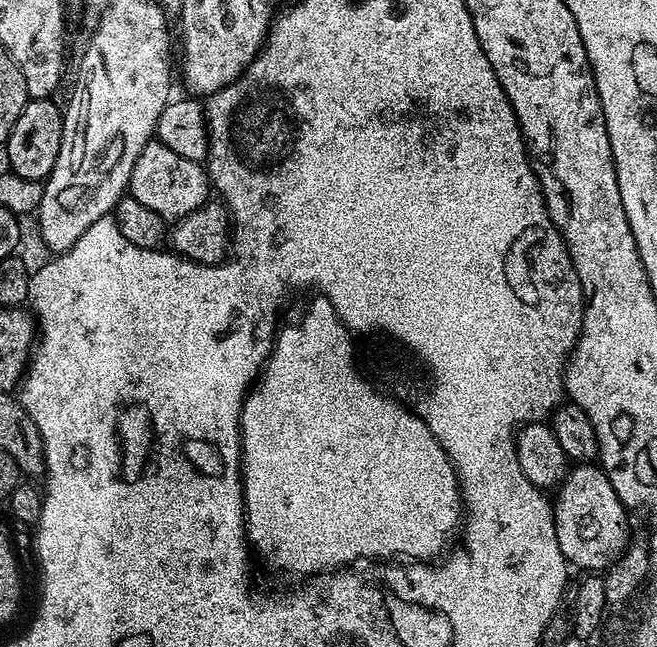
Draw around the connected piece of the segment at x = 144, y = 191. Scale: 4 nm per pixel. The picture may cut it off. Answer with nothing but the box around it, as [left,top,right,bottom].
[128,142,210,222]

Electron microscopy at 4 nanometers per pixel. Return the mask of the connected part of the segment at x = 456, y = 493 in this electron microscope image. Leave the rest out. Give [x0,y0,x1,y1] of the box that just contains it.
[240,294,462,578]

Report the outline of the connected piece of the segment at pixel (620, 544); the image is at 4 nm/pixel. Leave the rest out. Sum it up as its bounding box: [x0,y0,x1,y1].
[551,463,630,574]

